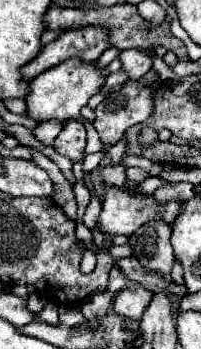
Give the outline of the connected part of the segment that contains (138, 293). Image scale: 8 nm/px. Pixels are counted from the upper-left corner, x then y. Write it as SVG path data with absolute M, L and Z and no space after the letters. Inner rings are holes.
M131 285L115 295L113 309L115 309L115 313L119 313L123 317L141 319L143 309L149 305L151 297L153 297L153 293L149 289L145 289L141 285Z

